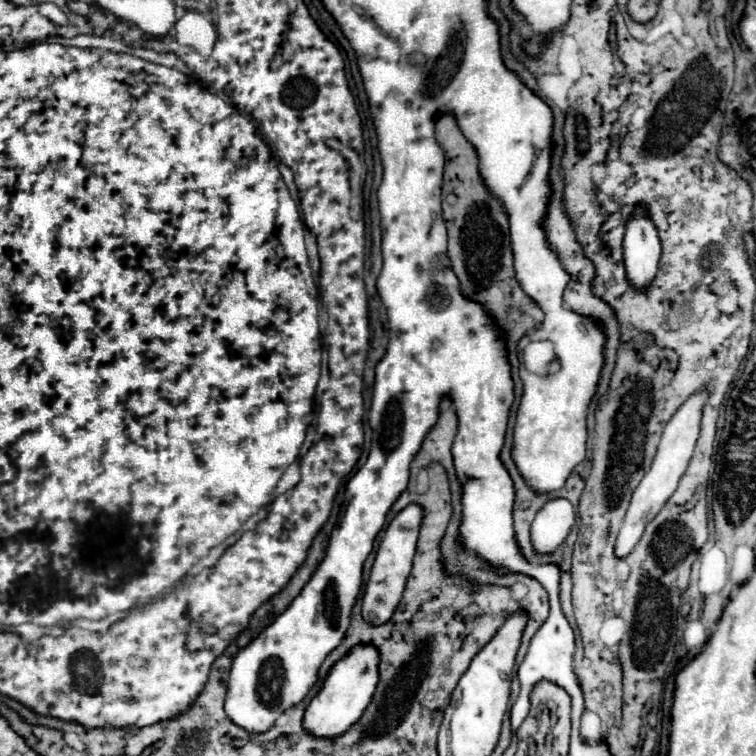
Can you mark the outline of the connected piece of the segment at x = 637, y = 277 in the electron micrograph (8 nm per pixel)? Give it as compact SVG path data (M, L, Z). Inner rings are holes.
M637 208L633 218L625 224L623 262L627 282L633 290L645 292L657 276L657 264L661 256L661 242L657 228L645 216L643 208Z

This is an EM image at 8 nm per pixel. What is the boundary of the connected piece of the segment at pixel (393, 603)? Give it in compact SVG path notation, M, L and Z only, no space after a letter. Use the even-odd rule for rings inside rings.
M409 504L405 510L401 510L391 520L391 524L385 530L385 536L377 548L377 556L375 556L375 562L371 568L371 576L369 576L369 582L367 582L367 588L363 594L363 606L361 606L363 620L371 626L385 624L393 616L393 612L401 600L405 582L411 572L413 556L415 556L415 544L417 544L417 536L419 536L421 518L423 518L423 510L417 504Z

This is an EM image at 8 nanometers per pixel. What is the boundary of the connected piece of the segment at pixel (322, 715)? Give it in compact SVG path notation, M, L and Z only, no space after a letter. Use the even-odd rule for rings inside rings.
M355 646L345 658L341 658L323 682L321 692L311 700L305 710L303 728L309 736L317 738L337 738L343 736L369 706L375 686L379 680L379 654L373 646Z

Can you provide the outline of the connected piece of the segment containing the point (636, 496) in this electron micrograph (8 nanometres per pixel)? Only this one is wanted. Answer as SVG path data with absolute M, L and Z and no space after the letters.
M693 394L677 412L675 416L667 422L661 442L657 446L657 454L655 460L649 468L649 472L643 476L643 480L639 482L639 486L633 492L629 510L625 514L625 522L623 528L619 530L617 542L615 542L615 556L617 558L625 558L629 556L629 552L635 548L635 544L641 540L641 534L645 530L645 526L657 516L657 512L665 506L665 502L671 498L671 494L675 492L679 478L683 476L683 472L687 470L687 464L693 456L693 448L695 442L699 438L699 424L701 424L701 408L705 404L705 394Z

